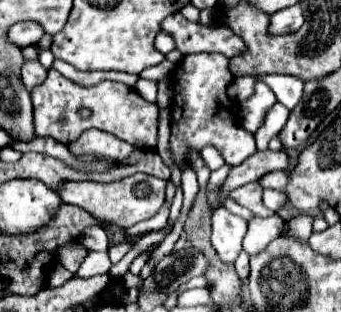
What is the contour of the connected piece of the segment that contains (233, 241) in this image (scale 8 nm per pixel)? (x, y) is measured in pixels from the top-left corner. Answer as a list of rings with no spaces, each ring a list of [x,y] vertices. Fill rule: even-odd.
[[[223,205],[213,211],[211,243],[225,263],[235,263],[245,233],[247,233],[247,221],[243,217],[229,213]]]

